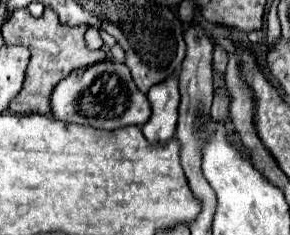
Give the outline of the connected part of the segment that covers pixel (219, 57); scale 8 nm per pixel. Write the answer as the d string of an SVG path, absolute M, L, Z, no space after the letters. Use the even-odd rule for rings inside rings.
M216 45L214 47L214 71L224 73L226 65L228 65L228 53L226 53L226 49L222 49L220 45Z

